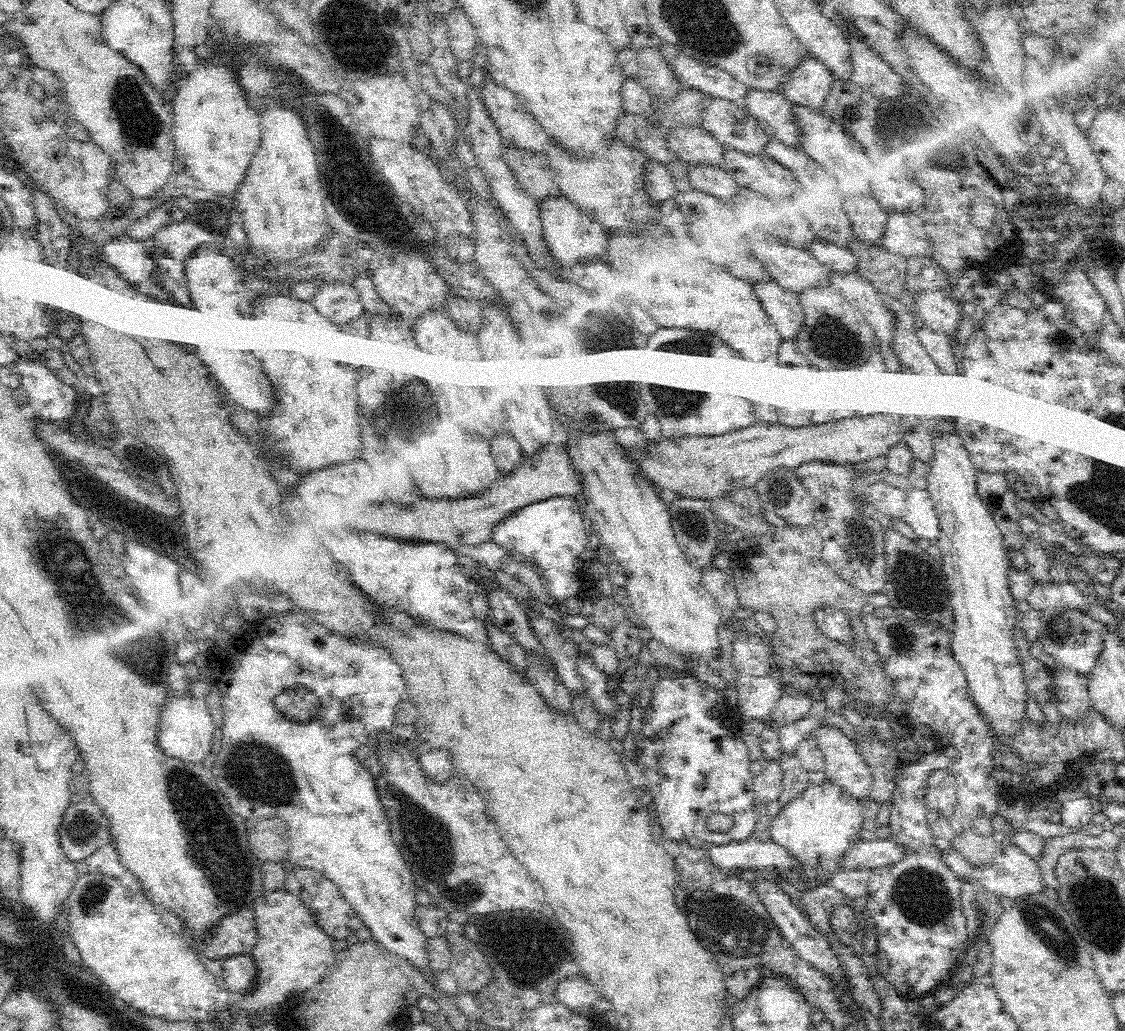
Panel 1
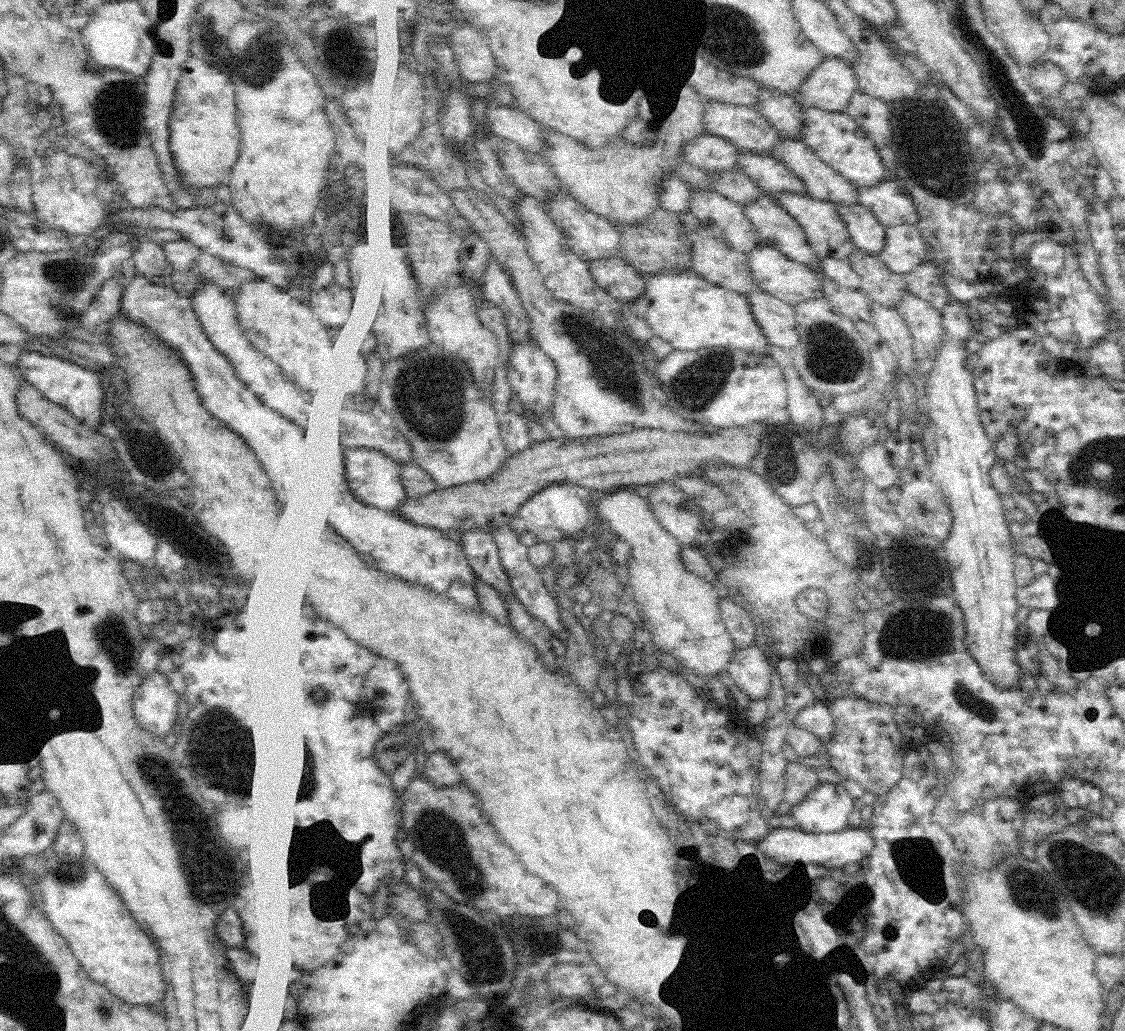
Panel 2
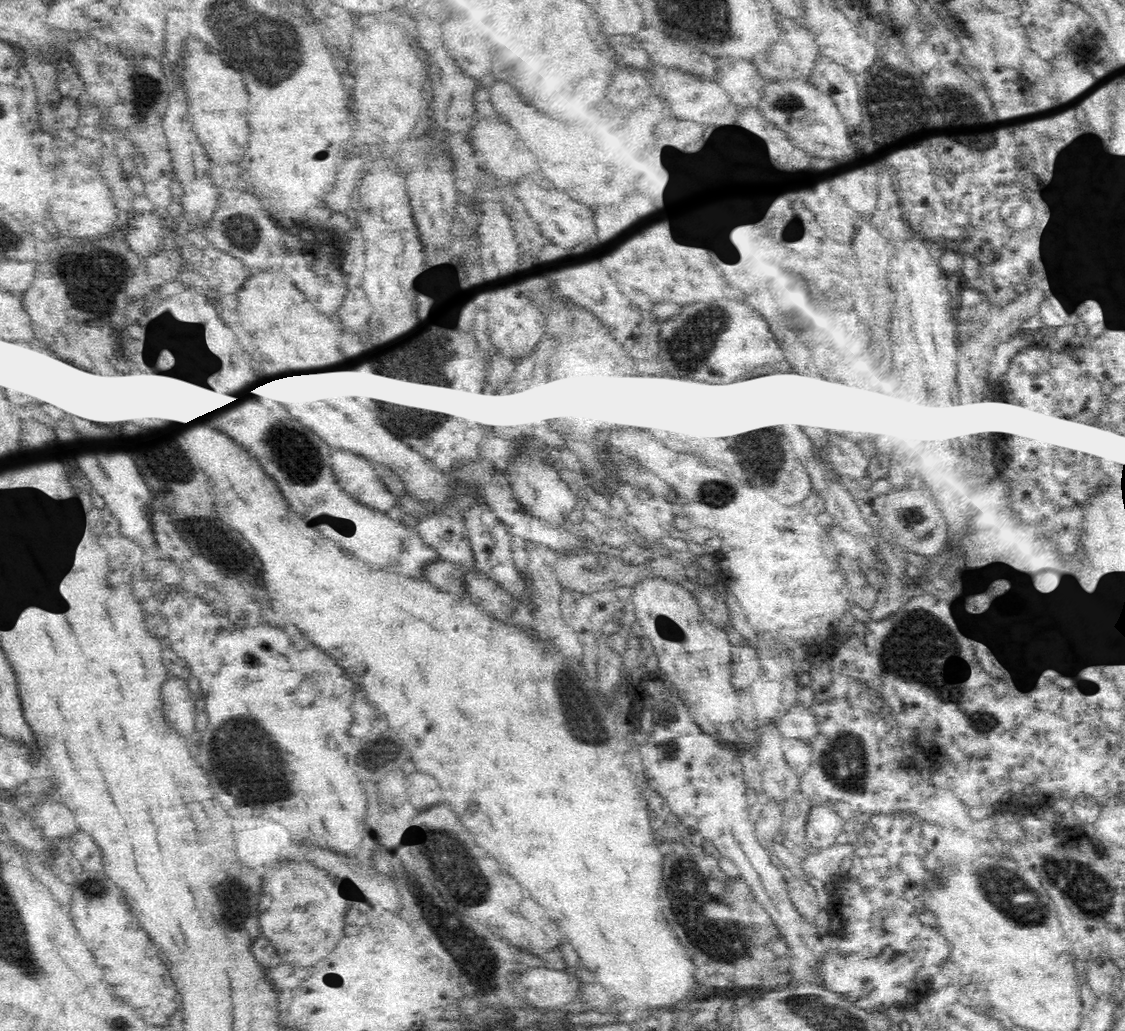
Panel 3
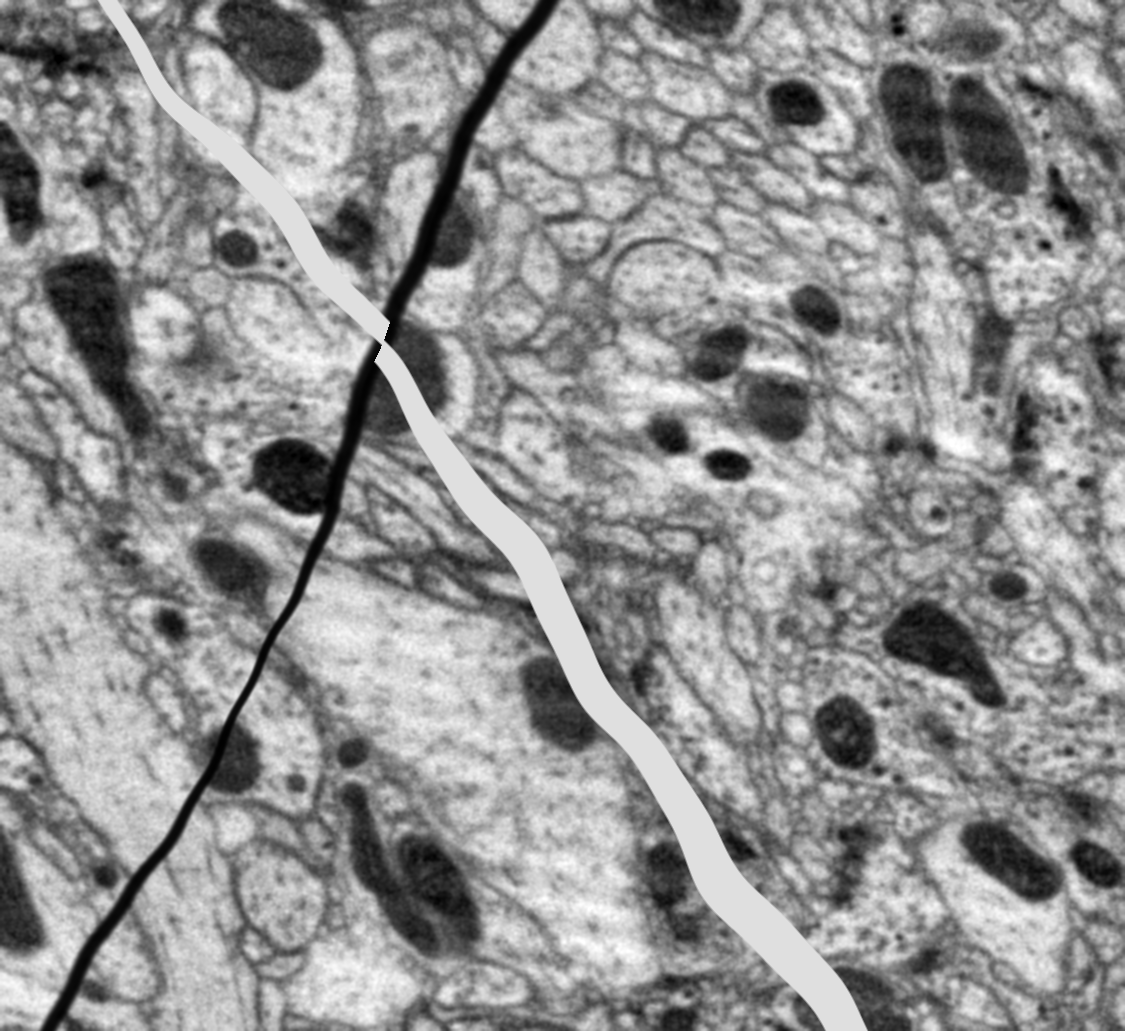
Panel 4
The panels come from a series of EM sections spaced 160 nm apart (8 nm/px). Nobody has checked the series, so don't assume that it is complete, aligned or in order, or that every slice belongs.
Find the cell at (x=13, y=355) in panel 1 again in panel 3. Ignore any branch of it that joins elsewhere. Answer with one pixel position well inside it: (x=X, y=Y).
(x=4, y=315)

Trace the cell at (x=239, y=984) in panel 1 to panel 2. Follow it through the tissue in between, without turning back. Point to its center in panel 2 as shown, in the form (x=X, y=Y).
(x=251, y=969)

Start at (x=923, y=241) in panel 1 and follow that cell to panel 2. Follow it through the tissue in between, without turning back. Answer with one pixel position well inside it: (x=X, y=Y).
(x=904, y=251)

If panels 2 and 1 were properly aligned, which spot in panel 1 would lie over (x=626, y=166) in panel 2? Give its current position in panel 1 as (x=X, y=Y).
(x=601, y=147)

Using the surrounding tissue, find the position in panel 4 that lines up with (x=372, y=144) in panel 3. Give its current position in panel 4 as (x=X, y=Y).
(x=394, y=143)

